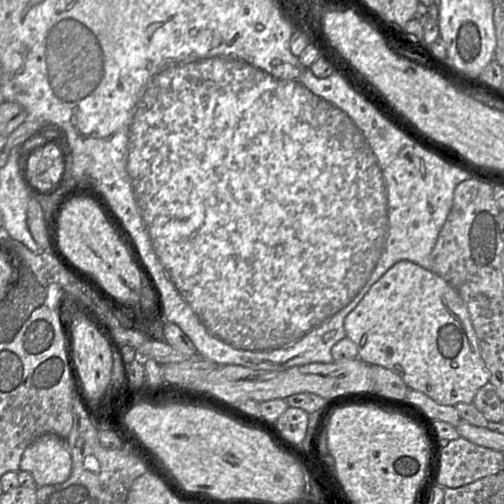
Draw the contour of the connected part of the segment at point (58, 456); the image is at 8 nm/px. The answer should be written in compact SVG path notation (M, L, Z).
M53 433L39 436L24 450L19 469L29 472L37 487L65 482L72 471L66 439Z

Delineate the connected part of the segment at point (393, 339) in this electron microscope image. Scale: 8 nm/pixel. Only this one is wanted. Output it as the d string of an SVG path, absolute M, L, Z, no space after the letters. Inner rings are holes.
M402 260L397 262L373 284L360 303L346 316L344 330L346 337L356 345L357 357L360 360L368 365L378 365L394 372L404 381L409 389L422 392L440 405L455 406L457 403L470 404L477 391L489 382L490 374L485 368L480 355L477 336L462 297L454 287L439 275L411 261Z

